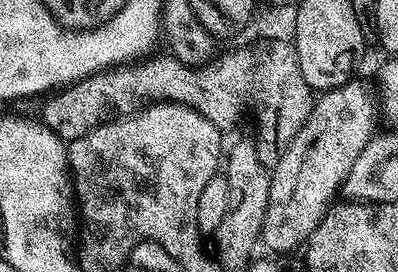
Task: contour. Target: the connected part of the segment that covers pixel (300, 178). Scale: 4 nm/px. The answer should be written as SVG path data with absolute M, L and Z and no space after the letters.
M347 82L323 91L315 99L304 126L300 126L280 162L271 171L260 240L274 252L301 249L309 241L322 215L331 207L333 196L339 195L347 174L352 170L352 162L360 158L364 146L375 135L376 106L371 93L369 96L354 83Z

